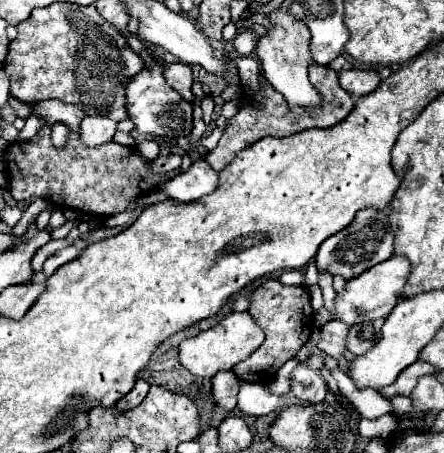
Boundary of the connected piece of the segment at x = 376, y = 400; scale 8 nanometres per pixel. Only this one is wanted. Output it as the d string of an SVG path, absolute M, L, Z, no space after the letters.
M341 369L331 373L341 389L341 393L345 393L345 397L349 399L349 403L355 407L355 411L371 421L379 419L385 413L391 413L391 403L381 397L375 389L357 389L351 381L349 375L345 375Z

